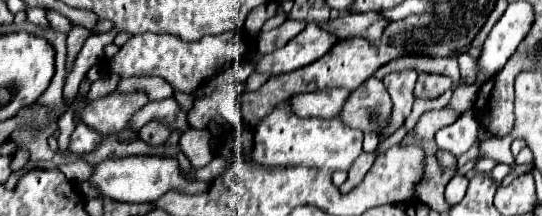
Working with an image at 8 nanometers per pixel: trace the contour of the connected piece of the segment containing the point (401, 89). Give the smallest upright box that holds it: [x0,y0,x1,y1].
[380,72,416,142]

